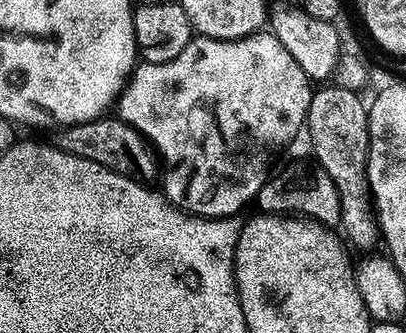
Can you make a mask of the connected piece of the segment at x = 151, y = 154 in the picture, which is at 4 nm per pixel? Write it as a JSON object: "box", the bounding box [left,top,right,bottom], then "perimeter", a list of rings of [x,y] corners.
{"box":[59,76,167,187],"perimeter":[[[132,76],[121,80],[121,85],[117,85],[117,100],[115,108],[113,105],[105,105],[99,111],[96,121],[84,121],[81,125],[71,125],[64,130],[65,133],[59,141],[60,148],[66,153],[74,153],[80,157],[86,157],[92,161],[97,161],[110,169],[113,173],[123,175],[130,183],[136,183],[146,187],[160,182],[167,175],[167,159],[165,149],[160,149],[152,140],[152,134],[146,129],[142,129],[137,122],[129,123],[121,116],[124,114],[125,97],[128,96]]]}

